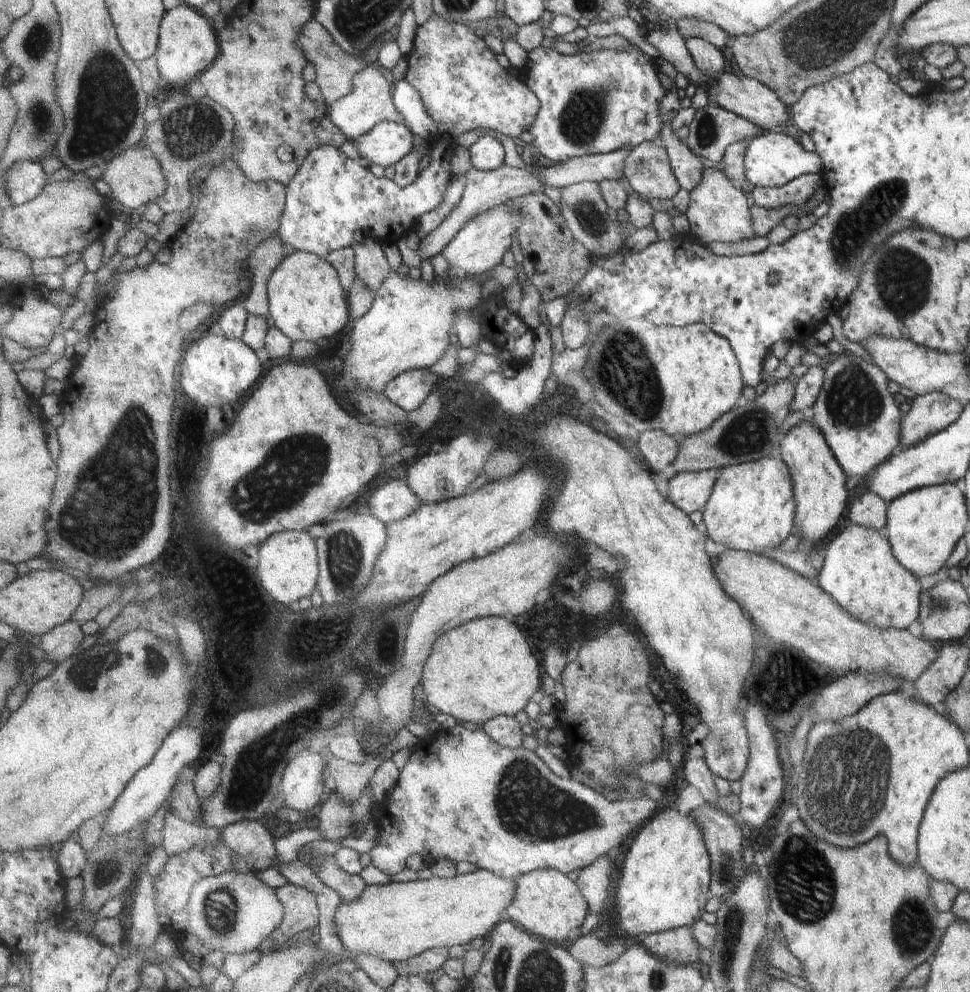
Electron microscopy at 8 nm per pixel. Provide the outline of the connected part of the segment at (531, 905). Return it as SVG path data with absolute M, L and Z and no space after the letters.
M540 869L520 876L518 892L508 908L509 918L520 928L542 936L546 941L569 944L588 920L591 906L577 882L558 869Z

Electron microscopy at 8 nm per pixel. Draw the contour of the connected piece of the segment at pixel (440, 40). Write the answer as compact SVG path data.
M434 15L430 22L420 26L416 37L416 46L407 56L410 65L407 79L422 94L424 104L428 106L430 116L439 124L439 132L444 133L446 140L453 140L470 130L478 132L478 128L494 128L514 138L524 132L531 132L541 114L542 102L528 84L518 80L517 76L504 69L498 62L498 55L490 50L484 37L476 34L476 27L469 24L454 24Z

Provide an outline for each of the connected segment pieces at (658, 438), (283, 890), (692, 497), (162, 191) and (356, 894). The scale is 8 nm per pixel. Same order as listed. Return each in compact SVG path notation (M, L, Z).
M652 429L642 433L639 441L633 446L637 454L646 459L649 467L656 472L675 464L678 456L682 453L681 445L674 436L663 430Z
M289 883L277 889L286 908L285 923L274 932L266 950L284 945L287 938L298 936L304 930L317 933L321 925L321 908L317 894L304 886Z
M718 470L678 473L668 482L668 497L688 514L702 511L716 482Z
M129 148L102 169L103 180L110 186L116 200L131 210L160 200L169 190L169 182L161 161L150 148Z
M301 856L301 859L306 864L310 864L328 886L331 886L336 892L339 892L345 902L358 900L369 887L362 876L350 874L346 870L342 870L335 856L322 858L320 862L310 862L304 856Z

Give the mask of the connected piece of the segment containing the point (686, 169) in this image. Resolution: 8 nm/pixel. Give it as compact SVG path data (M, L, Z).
M664 121L660 139L662 145L668 149L674 172L682 188L690 193L694 192L702 184L702 172L704 172L702 158L696 156L690 145L687 146L680 140L672 130L670 122Z

